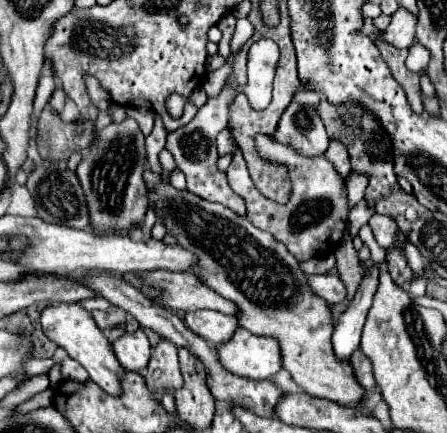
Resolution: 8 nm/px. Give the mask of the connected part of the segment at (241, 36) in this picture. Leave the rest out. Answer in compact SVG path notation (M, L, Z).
M237 19L237 27L235 27L235 35L231 39L231 57L227 57L227 63L233 59L233 55L237 53L237 49L253 35L253 25L247 19Z

